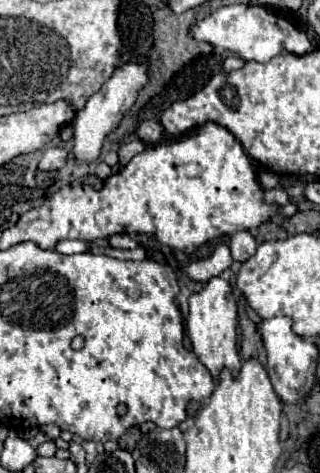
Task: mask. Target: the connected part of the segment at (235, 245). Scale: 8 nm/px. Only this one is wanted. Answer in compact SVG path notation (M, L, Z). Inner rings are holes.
M238 231L230 237L228 247L230 247L230 253L232 253L234 261L246 261L248 257L252 257L252 253L256 253L258 245L248 231Z

